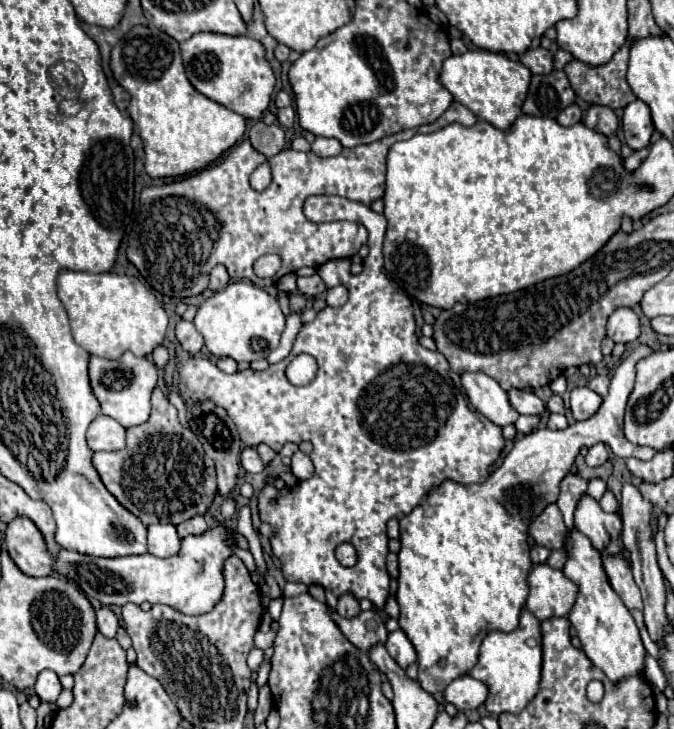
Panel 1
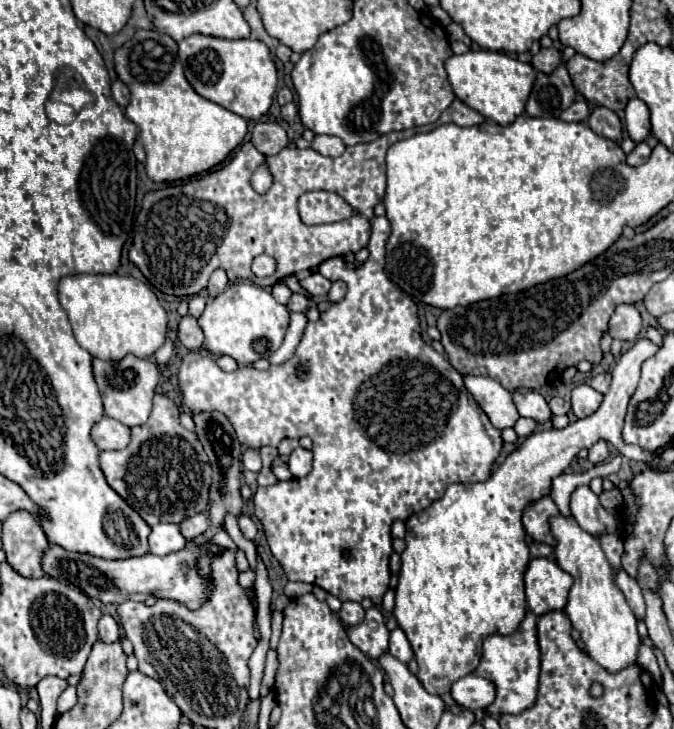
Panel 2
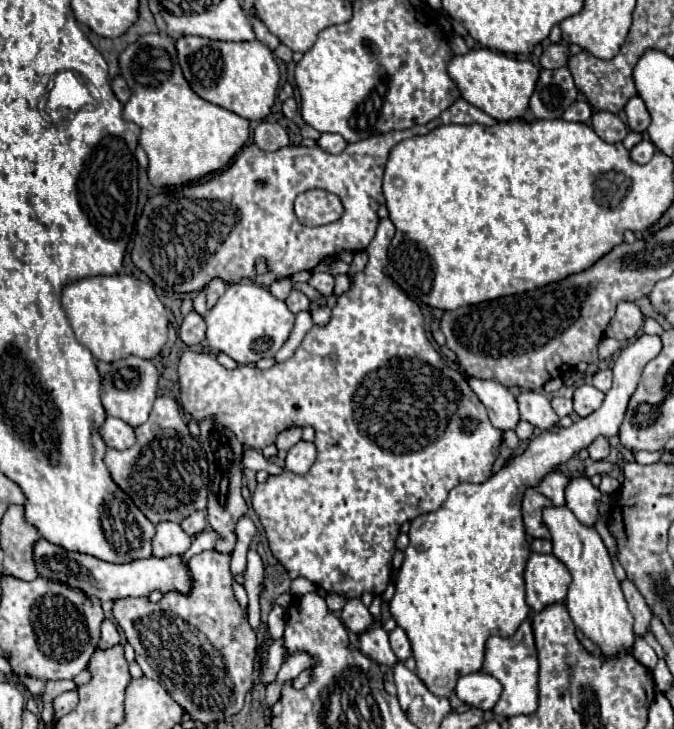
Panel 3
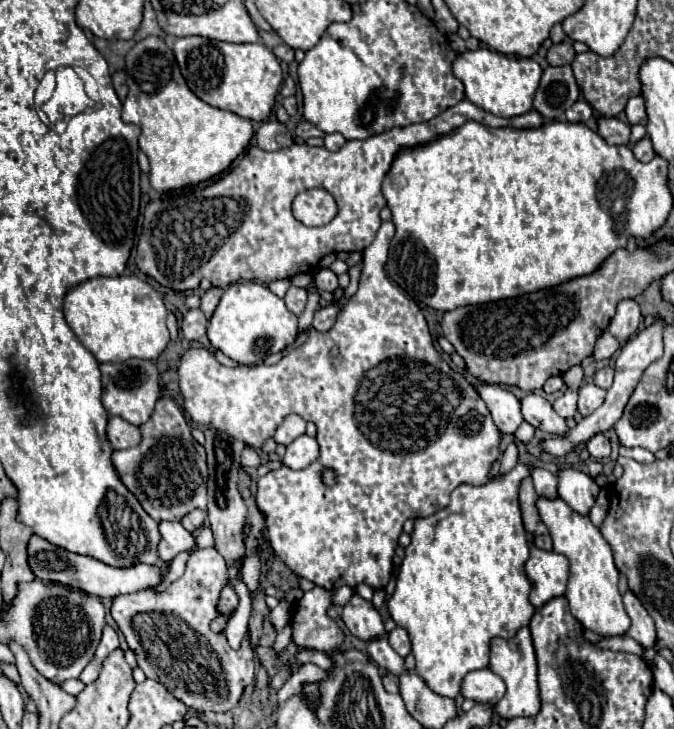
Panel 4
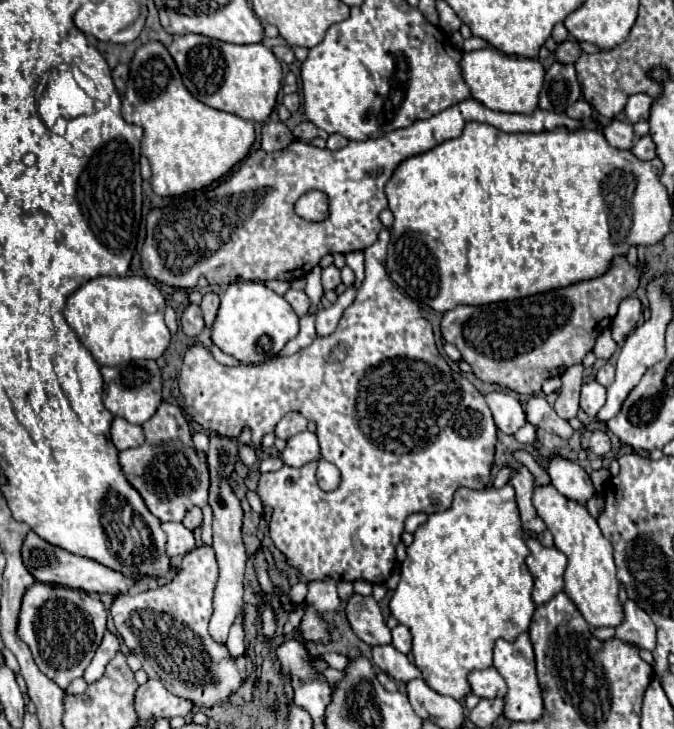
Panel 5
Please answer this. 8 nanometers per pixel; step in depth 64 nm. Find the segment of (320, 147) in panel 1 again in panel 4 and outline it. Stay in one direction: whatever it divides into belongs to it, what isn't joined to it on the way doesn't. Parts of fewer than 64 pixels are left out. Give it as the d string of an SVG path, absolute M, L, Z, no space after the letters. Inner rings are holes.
M326 134L324 136L324 148L328 148L330 152L336 152L336 150L340 150L342 146L344 146L344 136L340 136L340 134Z

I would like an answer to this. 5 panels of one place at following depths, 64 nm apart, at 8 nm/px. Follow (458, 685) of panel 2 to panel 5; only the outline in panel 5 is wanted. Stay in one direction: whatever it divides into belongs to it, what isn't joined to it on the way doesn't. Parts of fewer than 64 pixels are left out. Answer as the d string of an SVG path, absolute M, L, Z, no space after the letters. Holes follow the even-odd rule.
M492 666L470 672L468 684L470 684L472 694L478 698L502 698L506 694L504 678Z

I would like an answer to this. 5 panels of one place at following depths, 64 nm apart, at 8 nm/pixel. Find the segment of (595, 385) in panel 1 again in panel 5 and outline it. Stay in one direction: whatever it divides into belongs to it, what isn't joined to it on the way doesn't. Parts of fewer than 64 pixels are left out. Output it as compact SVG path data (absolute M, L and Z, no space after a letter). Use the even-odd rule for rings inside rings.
M606 364L606 366L602 366L600 370L598 370L598 374L596 374L596 382L600 382L602 386L610 386L612 384L612 380L614 380L614 366L612 364Z

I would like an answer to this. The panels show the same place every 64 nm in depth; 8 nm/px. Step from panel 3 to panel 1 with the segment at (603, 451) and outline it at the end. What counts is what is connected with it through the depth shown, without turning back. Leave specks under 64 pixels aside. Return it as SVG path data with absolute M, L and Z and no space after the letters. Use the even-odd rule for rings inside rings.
M594 444L586 454L588 466L602 466L608 460L608 448L604 444Z

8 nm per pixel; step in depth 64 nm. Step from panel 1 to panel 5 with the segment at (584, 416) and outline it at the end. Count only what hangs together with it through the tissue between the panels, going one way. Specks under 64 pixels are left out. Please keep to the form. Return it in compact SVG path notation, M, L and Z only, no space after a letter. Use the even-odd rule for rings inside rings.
M596 380L592 382L586 382L582 386L582 392L580 392L580 408L588 414L588 416L594 416L606 402L606 388L602 384L598 384Z

